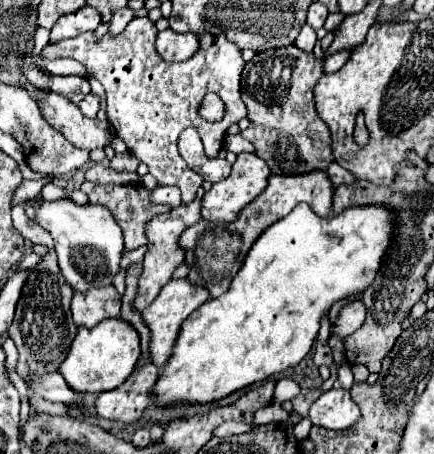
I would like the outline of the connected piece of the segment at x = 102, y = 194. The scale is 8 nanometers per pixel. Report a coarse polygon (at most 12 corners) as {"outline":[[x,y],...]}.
{"outline":[[84,182],[82,192],[104,204],[124,232],[124,250],[146,244],[144,224],[168,212],[150,190]]}

